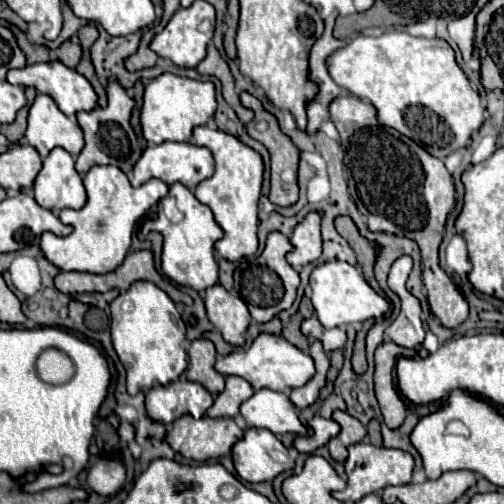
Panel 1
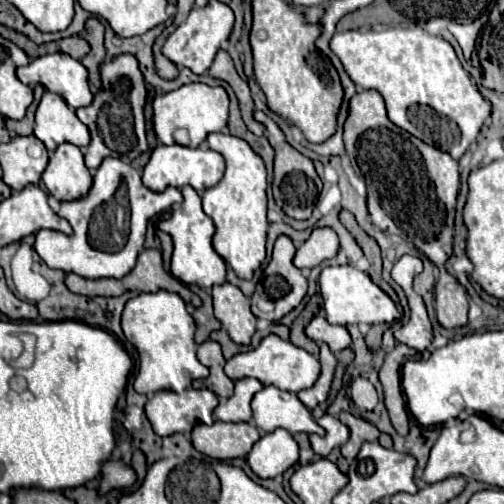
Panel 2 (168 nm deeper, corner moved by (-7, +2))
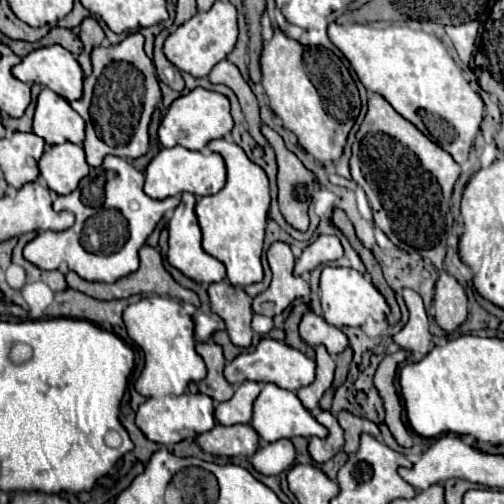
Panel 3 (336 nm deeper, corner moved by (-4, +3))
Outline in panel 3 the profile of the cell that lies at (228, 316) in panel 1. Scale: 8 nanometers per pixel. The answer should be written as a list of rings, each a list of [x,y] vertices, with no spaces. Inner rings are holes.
[[[219,281],[209,285],[211,309],[225,321],[227,333],[237,347],[251,347],[251,297],[245,289],[235,287],[227,281]]]

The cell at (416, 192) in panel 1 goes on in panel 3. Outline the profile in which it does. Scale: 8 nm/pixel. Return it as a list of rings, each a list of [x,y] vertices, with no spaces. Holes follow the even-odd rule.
[[[381,95],[369,97],[369,111],[365,121],[361,123],[361,129],[357,133],[355,143],[359,145],[359,161],[361,161],[361,173],[367,183],[369,199],[375,207],[375,225],[381,227],[381,231],[397,245],[417,245],[421,255],[427,257],[433,267],[439,273],[433,307],[435,307],[435,321],[445,331],[455,331],[465,319],[467,319],[467,295],[463,287],[457,283],[457,279],[449,273],[445,273],[443,261],[445,261],[445,247],[447,247],[447,233],[453,223],[451,211],[449,211],[449,199],[453,193],[453,185],[461,173],[461,167],[455,163],[455,159],[441,149],[437,143],[427,139],[413,123],[405,121]]]

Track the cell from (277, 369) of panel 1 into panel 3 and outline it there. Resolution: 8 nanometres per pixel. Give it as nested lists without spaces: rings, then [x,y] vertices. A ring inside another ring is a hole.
[[[263,337],[253,351],[241,353],[239,357],[235,357],[231,363],[225,365],[225,379],[231,385],[239,385],[247,379],[257,381],[257,383],[275,383],[281,389],[287,389],[287,391],[295,393],[301,387],[313,383],[313,379],[315,379],[315,361],[309,359],[307,355],[303,355],[301,351],[285,345],[283,341]]]

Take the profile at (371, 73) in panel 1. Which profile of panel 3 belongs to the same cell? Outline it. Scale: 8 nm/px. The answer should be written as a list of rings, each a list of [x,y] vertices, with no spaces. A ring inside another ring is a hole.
[[[331,23],[329,39],[349,59],[361,83],[369,91],[383,95],[399,115],[417,125],[457,163],[467,161],[483,117],[483,99],[465,81],[461,67],[443,45],[453,46],[445,30],[435,37],[401,25],[375,29],[359,23]]]

